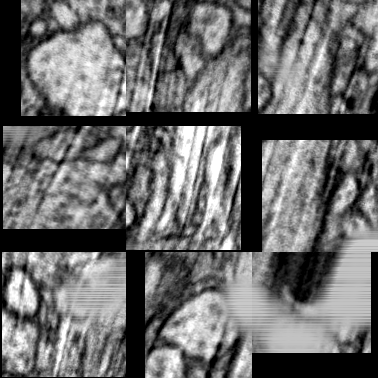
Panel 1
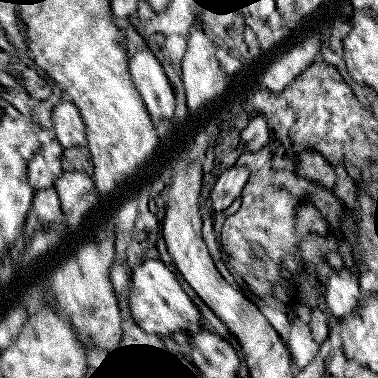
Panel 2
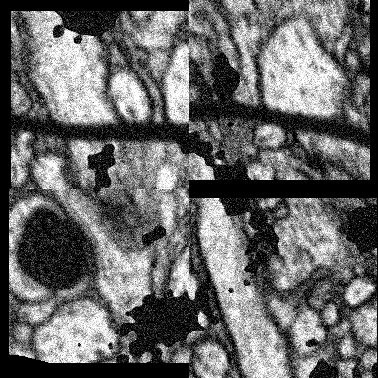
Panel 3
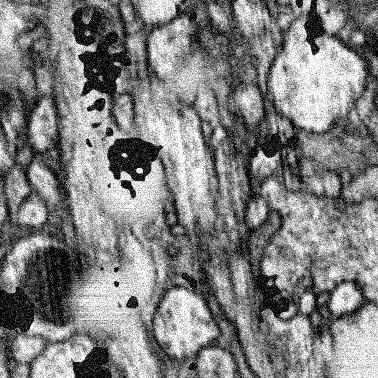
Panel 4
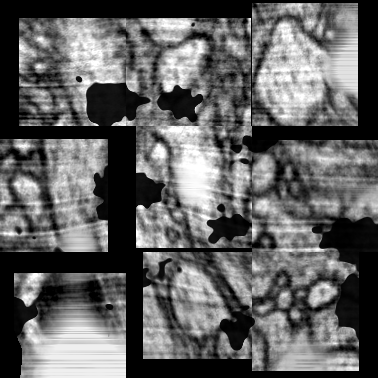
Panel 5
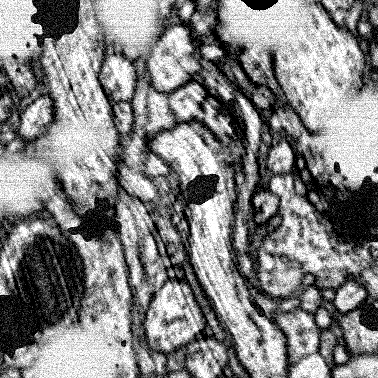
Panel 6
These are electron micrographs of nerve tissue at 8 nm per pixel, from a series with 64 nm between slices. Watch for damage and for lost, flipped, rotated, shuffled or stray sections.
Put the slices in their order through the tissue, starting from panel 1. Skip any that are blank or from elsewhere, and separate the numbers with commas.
1, 4, 5, 6, 3, 2

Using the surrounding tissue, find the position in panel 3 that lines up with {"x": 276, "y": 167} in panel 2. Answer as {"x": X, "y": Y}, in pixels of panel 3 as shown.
{"x": 303, "y": 172}

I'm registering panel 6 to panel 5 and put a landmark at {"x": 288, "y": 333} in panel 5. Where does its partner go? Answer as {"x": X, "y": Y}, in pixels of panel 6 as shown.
{"x": 314, "y": 335}

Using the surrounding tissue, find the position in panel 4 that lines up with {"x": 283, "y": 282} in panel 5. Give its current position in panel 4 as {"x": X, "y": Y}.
{"x": 307, "y": 283}

